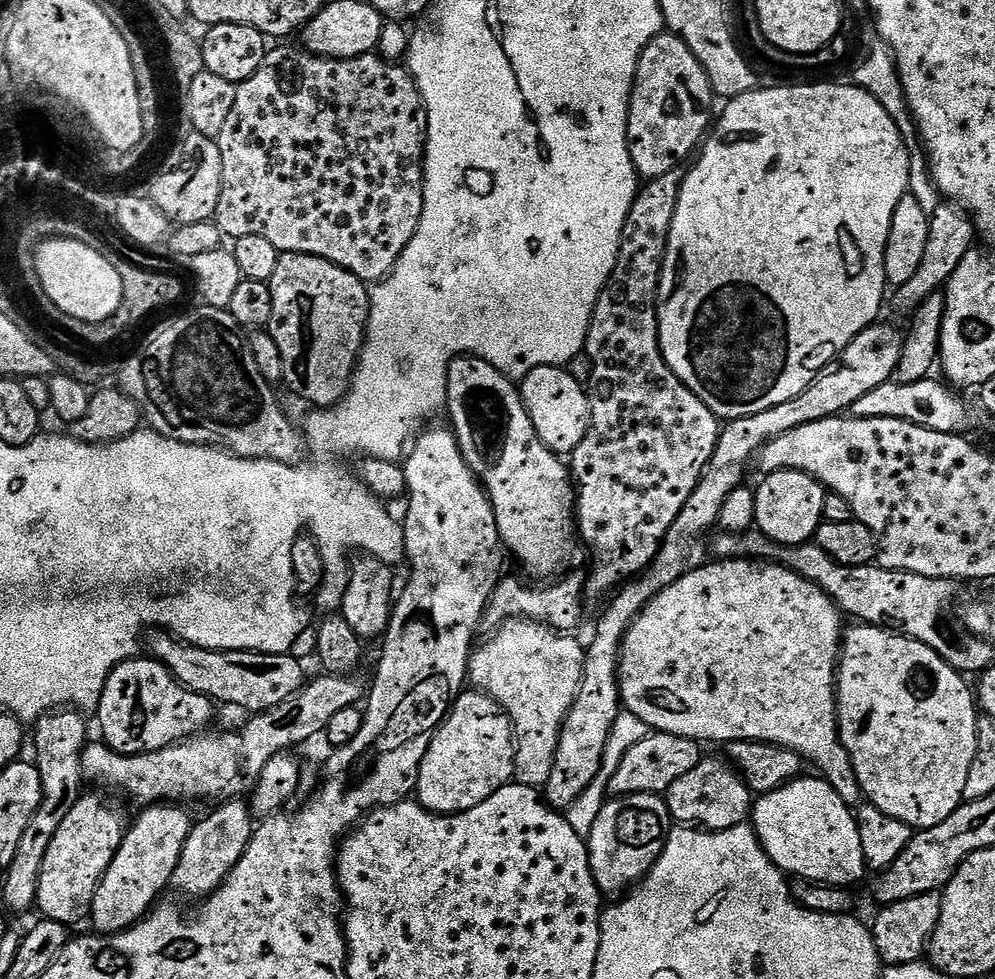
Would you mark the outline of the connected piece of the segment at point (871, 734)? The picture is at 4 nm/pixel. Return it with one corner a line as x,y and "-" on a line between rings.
861,623
859,626
843,633
840,646
840,658
836,669
836,724
840,727
840,744
852,759
854,774
858,774
861,793
867,803
873,804
878,810
890,814
890,818
898,818
906,822
913,830
938,826
938,822
946,822
954,810
965,803
964,791
966,778
970,774
970,766
974,766
974,754
978,746
978,700
973,689
963,675
951,668
937,652
930,650
909,636
900,636
897,632
889,632
886,628
874,628
870,624

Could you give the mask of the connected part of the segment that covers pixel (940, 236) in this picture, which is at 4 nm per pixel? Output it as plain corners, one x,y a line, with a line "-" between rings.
941,202
930,214
930,238
926,238
926,251
918,266
918,274
914,274
914,278
910,278
910,282
906,282
901,288
895,289
896,297
893,300
891,297
890,304
905,314
915,312
919,304
930,298
930,294
943,289
954,270
958,270
958,262
962,262
962,258
973,251
975,244
972,243
977,243
977,240
978,233
971,215
951,202

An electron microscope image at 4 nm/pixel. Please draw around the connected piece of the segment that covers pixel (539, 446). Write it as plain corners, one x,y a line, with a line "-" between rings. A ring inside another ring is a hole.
455,356
450,362
448,367
448,403
446,405
446,413
452,421
450,427
456,433
456,440
460,443
462,454
466,458
466,462
470,466
470,470
475,474
480,483
484,485
492,509
494,510
494,518
498,526
498,534
500,535
500,543
512,556
529,572
532,576
537,576
537,581
544,582
549,578
556,578
565,571
564,568
572,560
572,551
575,550
576,544
578,545
578,525
576,522
576,498
577,495
574,491
574,481
570,475
570,468
567,463
564,464
559,455
547,448
542,442
542,438
538,438
538,434
534,430
534,422
530,422
530,414
524,409
524,400
520,396
519,387
513,381
509,380
507,376
503,376
500,371
494,366
490,366
490,362
486,362
477,356
-
500,416
504,416
504,437
500,440

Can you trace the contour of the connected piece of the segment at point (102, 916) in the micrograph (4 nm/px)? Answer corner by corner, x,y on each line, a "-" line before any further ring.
176,802
145,807
136,825
125,831
124,840
94,894
90,924
96,927
93,929
97,933
113,936
116,932
133,928
163,897
160,895
164,887
167,889
171,885
174,866
178,866
178,858
182,858
182,846
186,846
186,838
194,823
184,808
187,807

